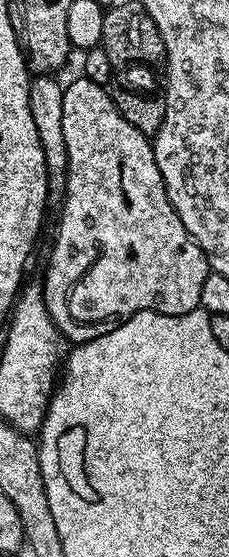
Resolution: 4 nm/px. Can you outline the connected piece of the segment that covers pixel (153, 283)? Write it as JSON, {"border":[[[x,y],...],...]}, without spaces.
{"border":[[[80,76],[76,82],[64,87],[64,94],[62,95],[62,135],[66,135],[66,151],[68,152],[68,176],[66,178],[66,188],[62,194],[64,211],[56,243],[52,255],[48,259],[48,270],[44,273],[44,281],[42,280],[46,311],[50,311],[50,319],[54,319],[56,328],[60,331],[60,336],[69,342],[79,343],[90,339],[98,339],[98,335],[106,335],[110,331],[114,331],[116,325],[121,325],[126,319],[130,319],[133,315],[142,311],[154,311],[162,315],[177,317],[200,308],[202,283],[206,283],[206,275],[210,271],[208,260],[198,247],[198,243],[186,231],[182,219],[178,219],[178,215],[170,203],[164,180],[158,171],[158,163],[154,159],[152,141],[144,134],[139,133],[133,125],[126,123],[126,119],[122,119],[118,107],[114,107],[111,92],[105,86],[94,83],[86,76]]]}

